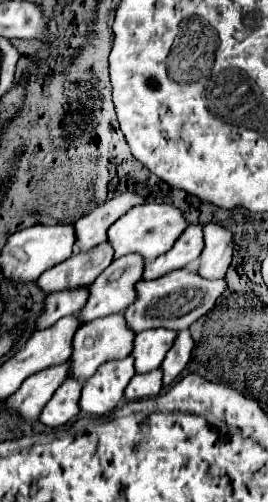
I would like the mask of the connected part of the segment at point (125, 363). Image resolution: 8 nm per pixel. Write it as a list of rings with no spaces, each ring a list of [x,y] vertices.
[[[122,358],[118,362],[106,362],[100,366],[94,376],[88,378],[82,398],[80,410],[88,414],[108,414],[116,408],[120,398],[124,396],[124,388],[128,386],[130,378],[136,374],[134,358]]]

